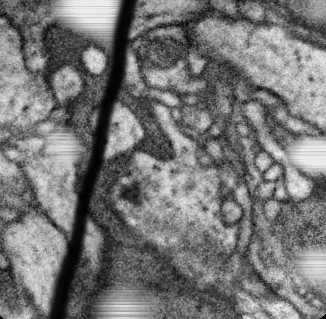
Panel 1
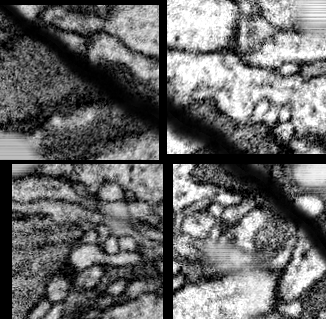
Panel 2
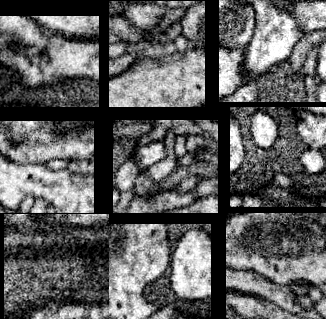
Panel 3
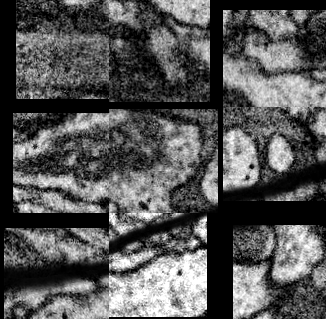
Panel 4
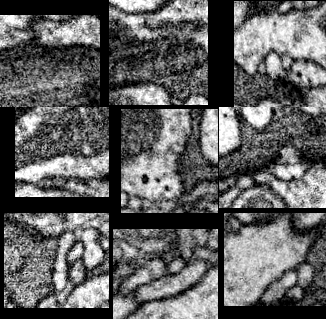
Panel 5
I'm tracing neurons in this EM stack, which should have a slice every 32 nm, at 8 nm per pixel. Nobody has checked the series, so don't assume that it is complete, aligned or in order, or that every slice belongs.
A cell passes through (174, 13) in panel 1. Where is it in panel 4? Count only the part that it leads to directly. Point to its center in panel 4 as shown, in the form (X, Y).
(300, 245)

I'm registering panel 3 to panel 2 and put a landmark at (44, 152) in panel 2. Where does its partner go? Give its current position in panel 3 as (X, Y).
(249, 241)

